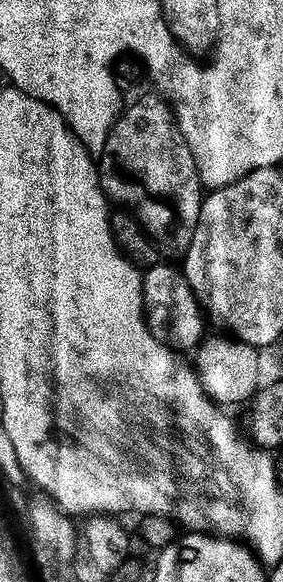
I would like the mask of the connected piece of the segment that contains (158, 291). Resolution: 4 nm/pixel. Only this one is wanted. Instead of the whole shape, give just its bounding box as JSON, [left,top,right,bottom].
[141,263,206,351]

